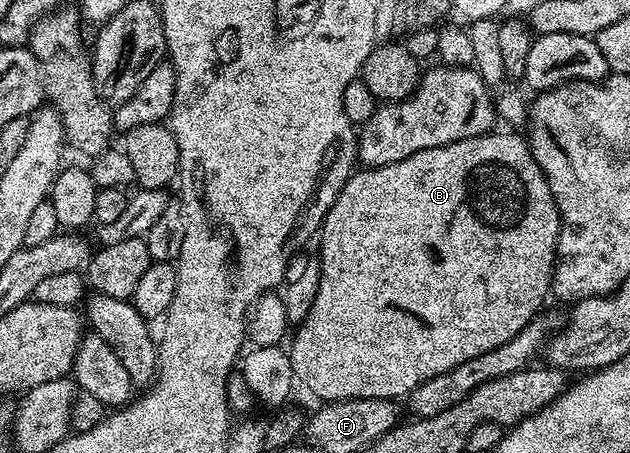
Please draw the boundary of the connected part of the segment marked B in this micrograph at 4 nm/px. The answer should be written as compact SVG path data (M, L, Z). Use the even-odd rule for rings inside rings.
M518 132L498 133L481 134L440 148L424 148L424 152L416 152L408 156L408 160L396 164L355 169L344 188L340 188L320 229L320 292L316 292L312 312L297 323L294 343L288 346L295 379L301 385L303 382L316 397L322 398L318 400L328 403L353 398L405 399L417 386L424 384L424 380L432 380L432 376L440 376L440 372L448 372L456 368L456 364L464 364L464 360L472 360L484 352L492 352L492 348L500 348L500 344L508 344L508 340L515 338L547 305L546 297L549 299L552 294L562 218L558 215L552 188L532 156L529 141L523 135L521 138Z

